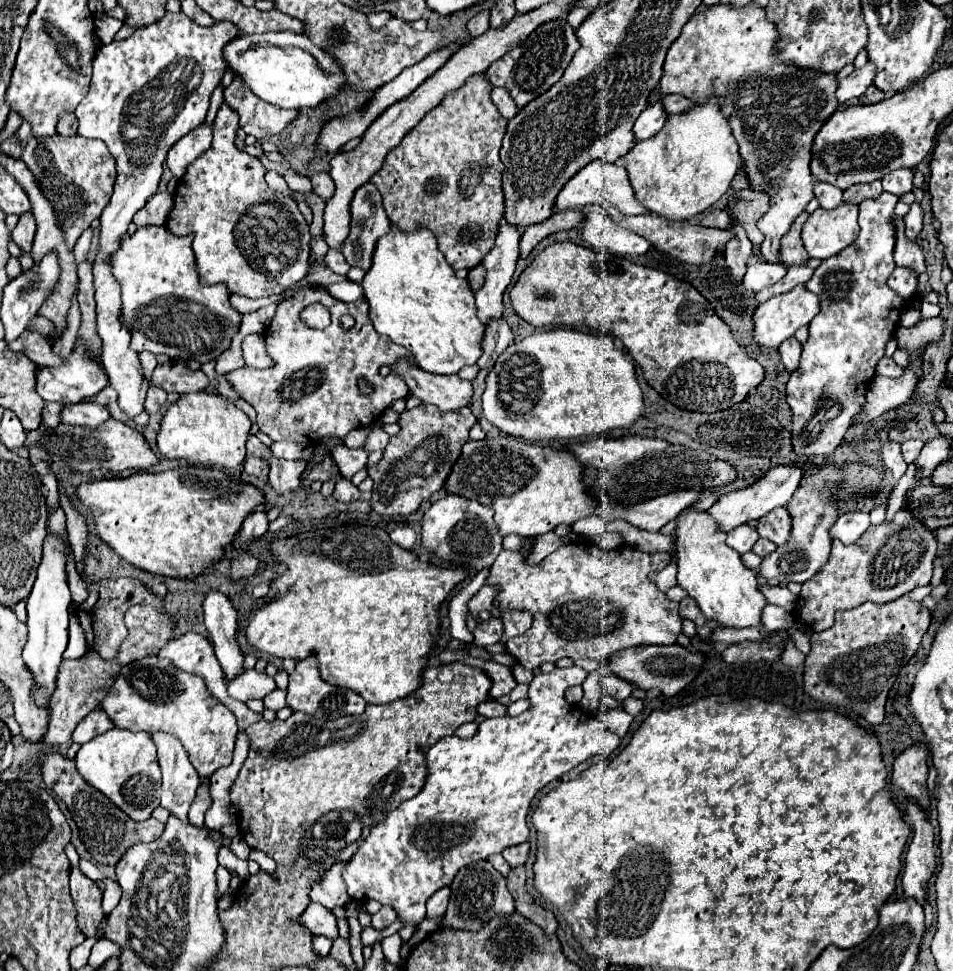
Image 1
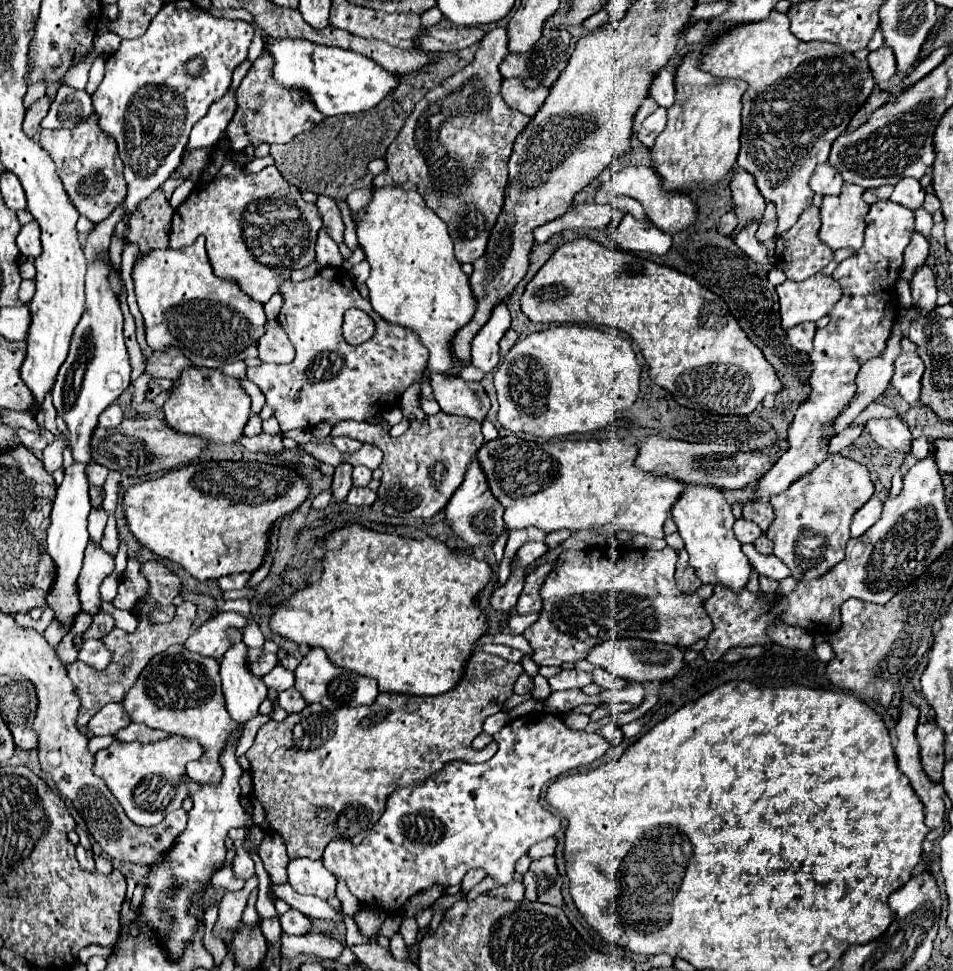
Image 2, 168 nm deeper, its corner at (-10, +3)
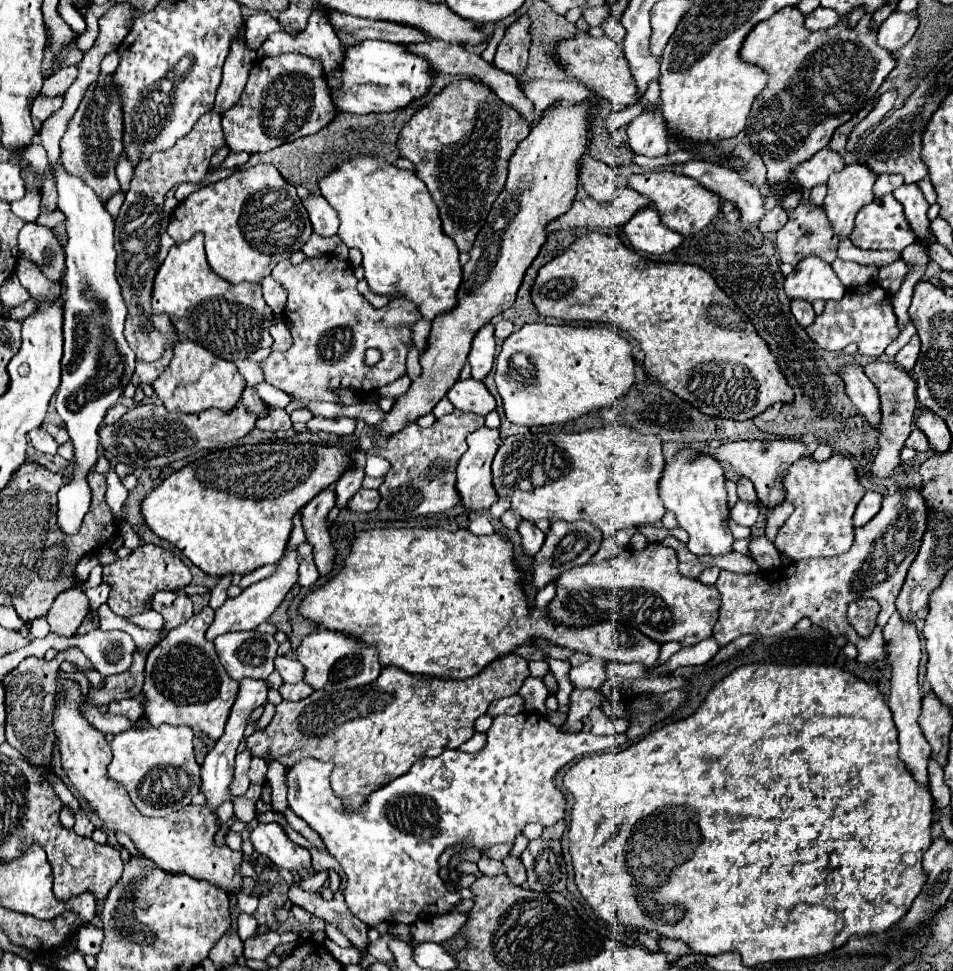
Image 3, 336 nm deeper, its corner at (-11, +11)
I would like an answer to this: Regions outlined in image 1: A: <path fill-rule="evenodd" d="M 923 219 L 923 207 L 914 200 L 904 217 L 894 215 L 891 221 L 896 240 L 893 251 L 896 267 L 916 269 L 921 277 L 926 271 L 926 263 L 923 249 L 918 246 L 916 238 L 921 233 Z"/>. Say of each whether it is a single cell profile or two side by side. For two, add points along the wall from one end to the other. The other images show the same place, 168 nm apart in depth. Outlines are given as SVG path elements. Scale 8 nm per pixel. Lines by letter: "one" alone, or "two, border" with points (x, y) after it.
A: two, border (903, 217), (904, 232), (915, 240)

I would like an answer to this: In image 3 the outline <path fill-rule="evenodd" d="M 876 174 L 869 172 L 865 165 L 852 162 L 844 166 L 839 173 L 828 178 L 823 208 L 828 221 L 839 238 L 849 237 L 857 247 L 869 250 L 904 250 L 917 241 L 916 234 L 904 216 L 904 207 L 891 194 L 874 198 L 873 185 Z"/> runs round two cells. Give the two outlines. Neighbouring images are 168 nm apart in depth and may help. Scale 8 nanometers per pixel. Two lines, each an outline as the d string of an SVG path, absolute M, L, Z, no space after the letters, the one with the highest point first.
M855 161L828 178L823 208L837 237L849 237L856 214L874 200L872 189L876 178L875 173Z
M891 194L874 198L856 214L854 228L849 238L857 247L869 250L904 250L906 246L917 241L916 234L904 216L904 207Z

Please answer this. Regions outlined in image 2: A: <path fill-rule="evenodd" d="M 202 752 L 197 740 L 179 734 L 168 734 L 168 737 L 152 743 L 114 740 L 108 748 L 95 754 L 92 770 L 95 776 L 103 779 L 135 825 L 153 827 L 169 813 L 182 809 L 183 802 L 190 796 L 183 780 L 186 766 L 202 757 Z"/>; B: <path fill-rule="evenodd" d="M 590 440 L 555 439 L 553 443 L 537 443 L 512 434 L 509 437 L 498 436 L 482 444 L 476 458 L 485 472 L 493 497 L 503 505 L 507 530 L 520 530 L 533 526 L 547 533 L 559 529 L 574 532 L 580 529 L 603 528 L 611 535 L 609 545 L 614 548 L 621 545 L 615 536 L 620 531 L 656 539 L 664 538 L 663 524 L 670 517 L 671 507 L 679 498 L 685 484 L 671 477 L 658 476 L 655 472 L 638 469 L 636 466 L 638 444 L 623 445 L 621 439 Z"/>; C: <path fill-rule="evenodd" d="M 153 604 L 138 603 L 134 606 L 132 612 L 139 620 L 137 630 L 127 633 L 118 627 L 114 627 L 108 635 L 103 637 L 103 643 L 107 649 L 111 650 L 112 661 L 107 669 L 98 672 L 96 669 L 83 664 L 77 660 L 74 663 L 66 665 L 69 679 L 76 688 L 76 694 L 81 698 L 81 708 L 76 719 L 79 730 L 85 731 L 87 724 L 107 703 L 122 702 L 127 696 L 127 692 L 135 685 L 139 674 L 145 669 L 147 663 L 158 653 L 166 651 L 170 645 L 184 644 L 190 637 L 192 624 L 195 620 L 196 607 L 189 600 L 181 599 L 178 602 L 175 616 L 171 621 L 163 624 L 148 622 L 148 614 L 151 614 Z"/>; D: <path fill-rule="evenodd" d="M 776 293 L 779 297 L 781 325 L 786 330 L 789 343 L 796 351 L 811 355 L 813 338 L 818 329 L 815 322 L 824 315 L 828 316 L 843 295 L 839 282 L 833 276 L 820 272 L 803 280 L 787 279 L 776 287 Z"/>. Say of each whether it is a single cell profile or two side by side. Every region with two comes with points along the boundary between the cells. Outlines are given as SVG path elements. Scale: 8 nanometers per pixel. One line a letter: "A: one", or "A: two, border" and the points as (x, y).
A: one
B: one
C: one
D: two, border (814, 322), (801, 322), (786, 330)

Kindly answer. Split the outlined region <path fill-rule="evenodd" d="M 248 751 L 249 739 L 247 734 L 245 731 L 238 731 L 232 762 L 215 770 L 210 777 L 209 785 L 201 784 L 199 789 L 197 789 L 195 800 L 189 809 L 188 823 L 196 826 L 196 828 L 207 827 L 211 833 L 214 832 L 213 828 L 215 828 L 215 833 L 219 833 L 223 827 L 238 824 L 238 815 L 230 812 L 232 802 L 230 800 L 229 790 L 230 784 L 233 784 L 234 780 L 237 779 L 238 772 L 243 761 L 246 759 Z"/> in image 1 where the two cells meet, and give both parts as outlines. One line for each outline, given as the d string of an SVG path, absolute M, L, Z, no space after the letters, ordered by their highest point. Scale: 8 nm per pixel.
M238 731L232 762L213 772L208 790L209 809L205 812L205 825L209 832L219 833L221 828L238 824L238 815L230 812L232 802L229 796L230 784L237 779L238 772L249 751L249 739L245 731Z
M201 784L197 789L195 800L192 802L189 809L188 823L196 826L196 828L206 827L204 817L206 809L209 809L210 794L208 785Z

